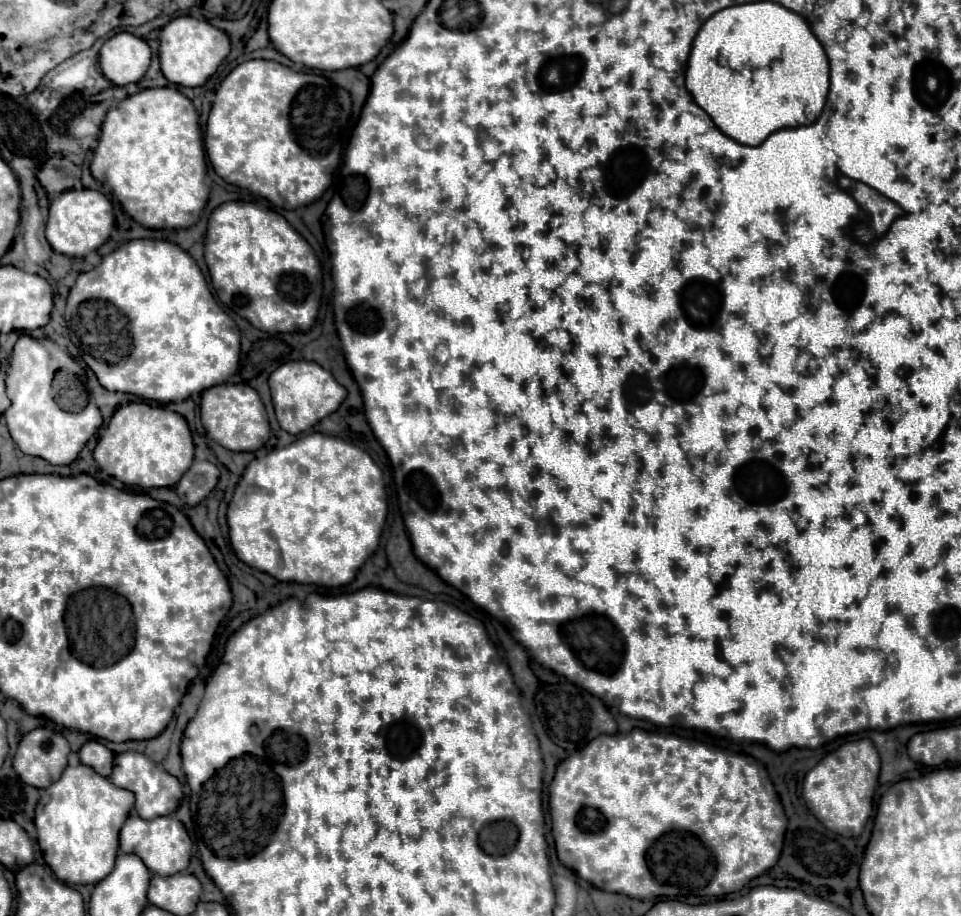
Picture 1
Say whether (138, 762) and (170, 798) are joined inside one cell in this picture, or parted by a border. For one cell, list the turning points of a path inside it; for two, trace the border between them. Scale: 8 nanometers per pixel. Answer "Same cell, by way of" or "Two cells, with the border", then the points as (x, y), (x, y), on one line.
Same cell, by way of (164, 777)

